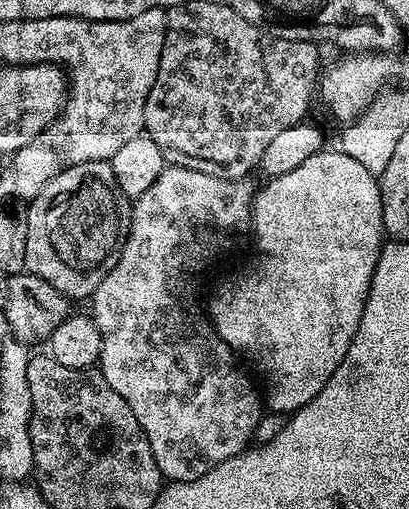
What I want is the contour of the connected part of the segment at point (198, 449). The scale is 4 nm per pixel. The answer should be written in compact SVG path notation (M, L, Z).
M164 166L161 177L141 193L133 201L131 209L131 222L127 224L127 233L123 240L123 248L119 254L117 265L109 269L109 273L97 285L95 294L89 300L89 314L94 319L97 329L101 333L101 353L97 364L98 371L103 374L105 381L109 381L109 386L115 390L133 409L133 417L141 425L145 437L149 441L149 449L153 449L153 457L161 469L164 480L177 483L188 483L221 465L221 461L229 461L229 457L239 455L248 450L249 444L254 440L255 430L259 420L265 414L265 403L261 398L261 391L251 384L251 379L239 368L240 360L237 358L231 346L215 331L215 326L211 324L210 318L205 314L205 307L199 304L199 278L203 275L203 270L214 261L218 255L223 255L227 251L227 246L245 232L251 225L251 205L255 202L256 184L251 184L250 178L246 179L221 179L219 177L209 177L207 173L197 173L197 169L185 169L184 167Z

